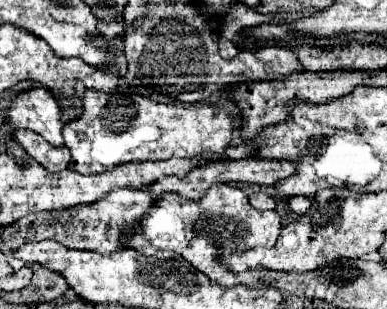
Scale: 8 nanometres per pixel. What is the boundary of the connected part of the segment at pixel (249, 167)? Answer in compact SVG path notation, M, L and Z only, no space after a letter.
M223 159L223 161L215 161L215 163L209 163L209 165L203 165L203 167L197 167L193 169L187 177L163 177L159 179L157 183L153 183L149 187L149 193L157 199L157 195L161 195L163 191L175 191L179 193L181 197L185 199L201 199L213 185L233 185L233 187L241 187L241 185L273 185L275 181L279 179L285 179L289 177L291 173L295 171L295 165L289 163L289 161L267 161L267 159L241 159L241 161L229 161L229 159Z

